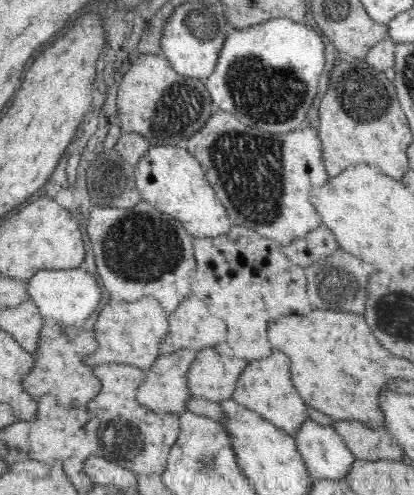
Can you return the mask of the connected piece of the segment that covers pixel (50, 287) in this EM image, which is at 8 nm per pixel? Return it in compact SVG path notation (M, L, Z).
M80 268L56 271L44 269L28 279L28 297L38 307L46 321L58 322L62 326L81 326L96 311L102 295L95 276Z

